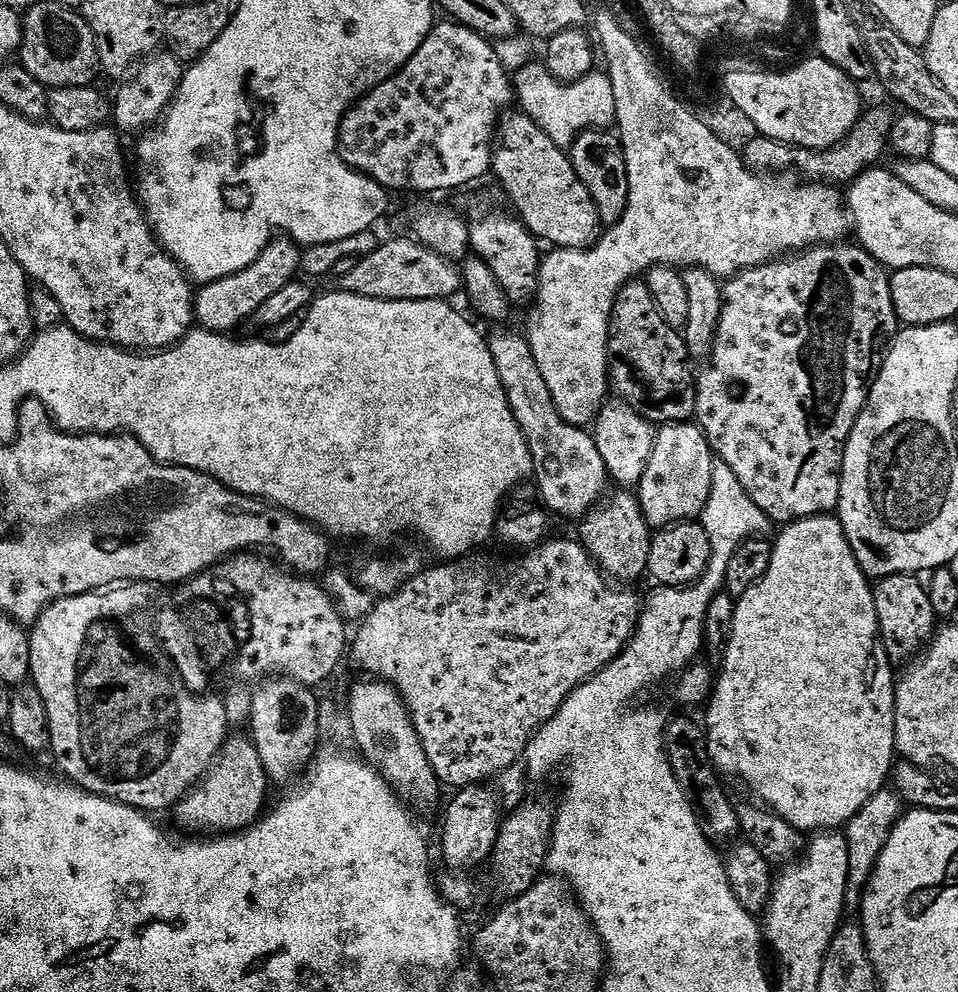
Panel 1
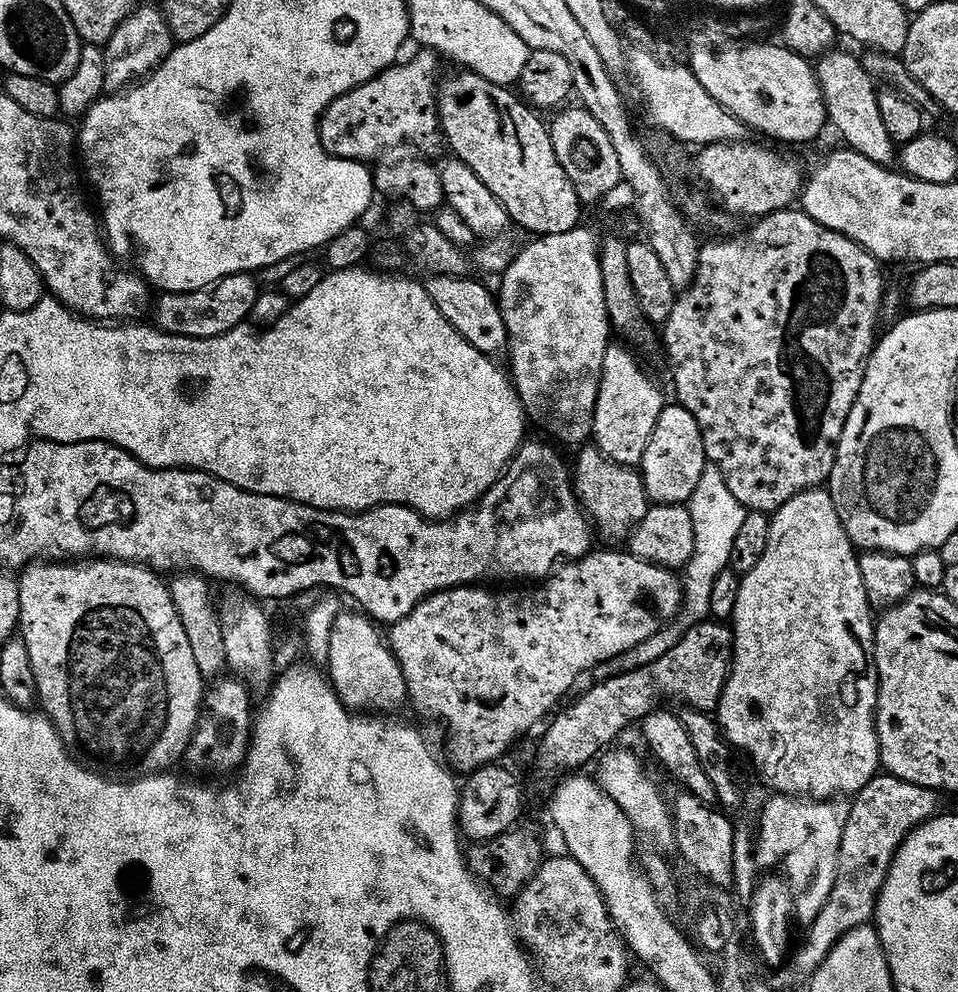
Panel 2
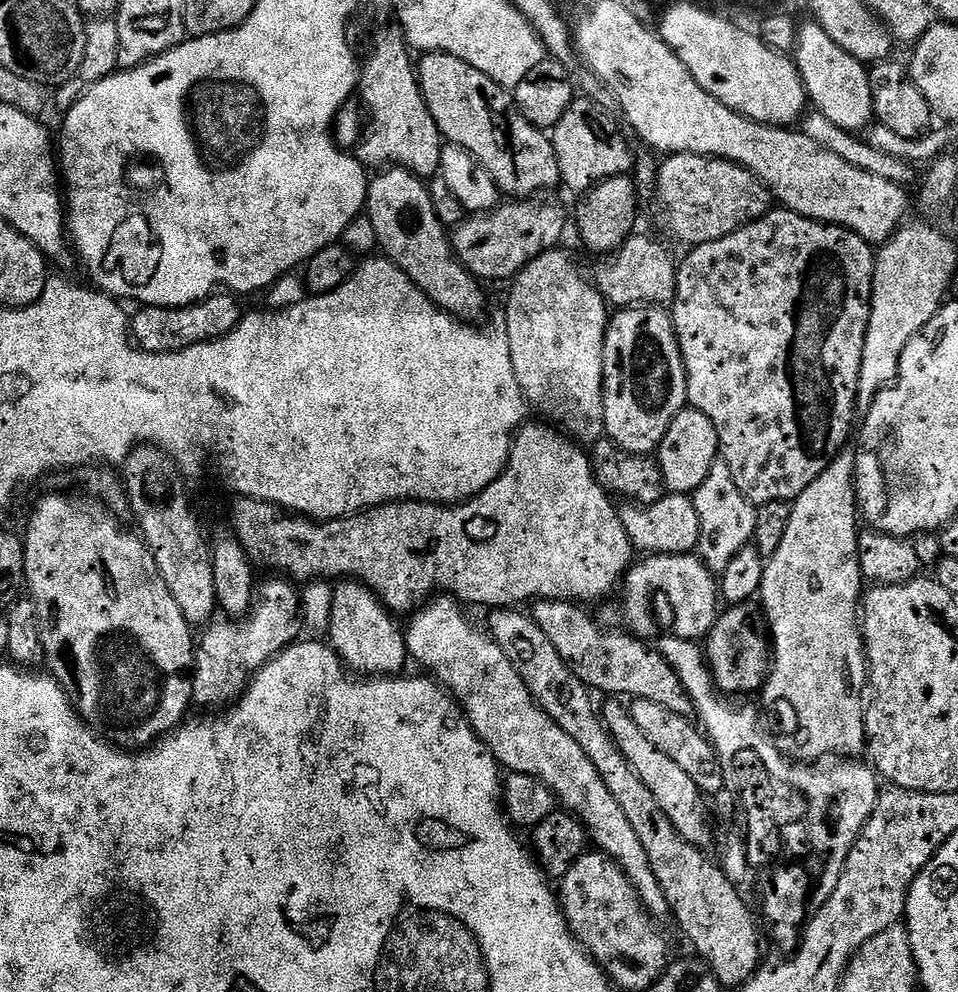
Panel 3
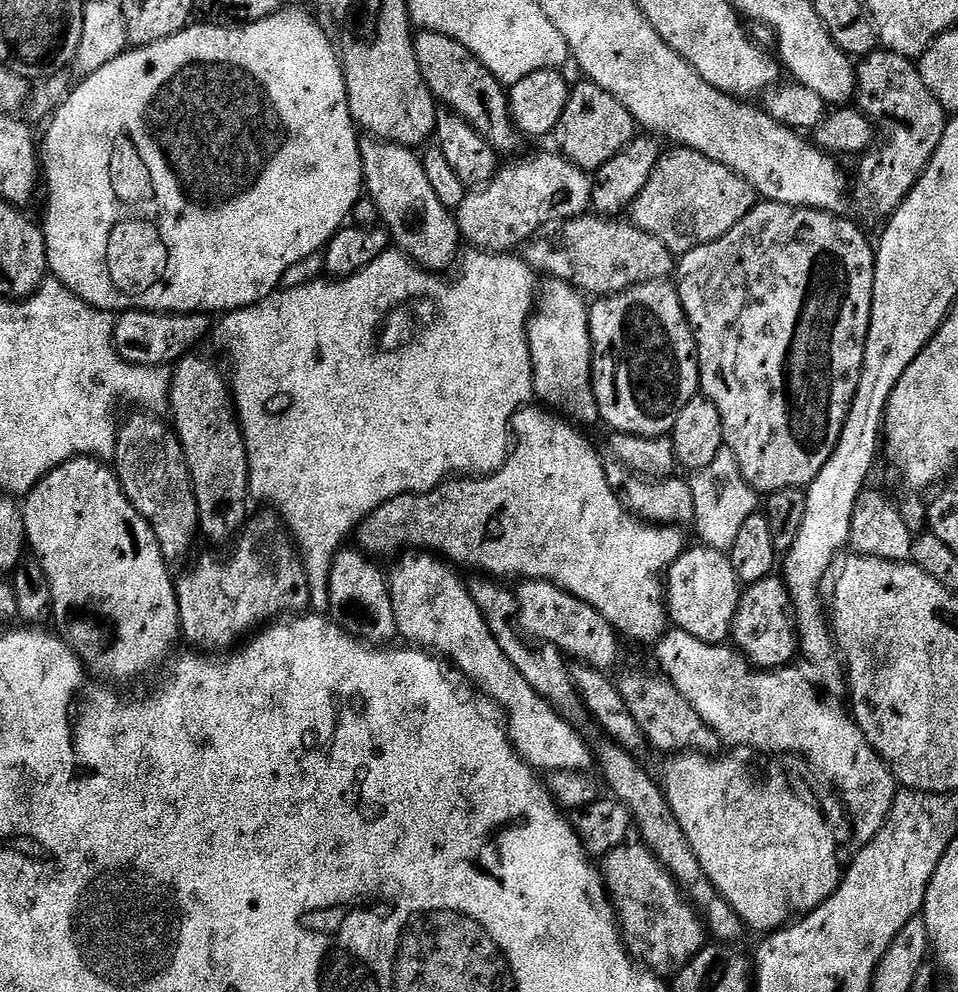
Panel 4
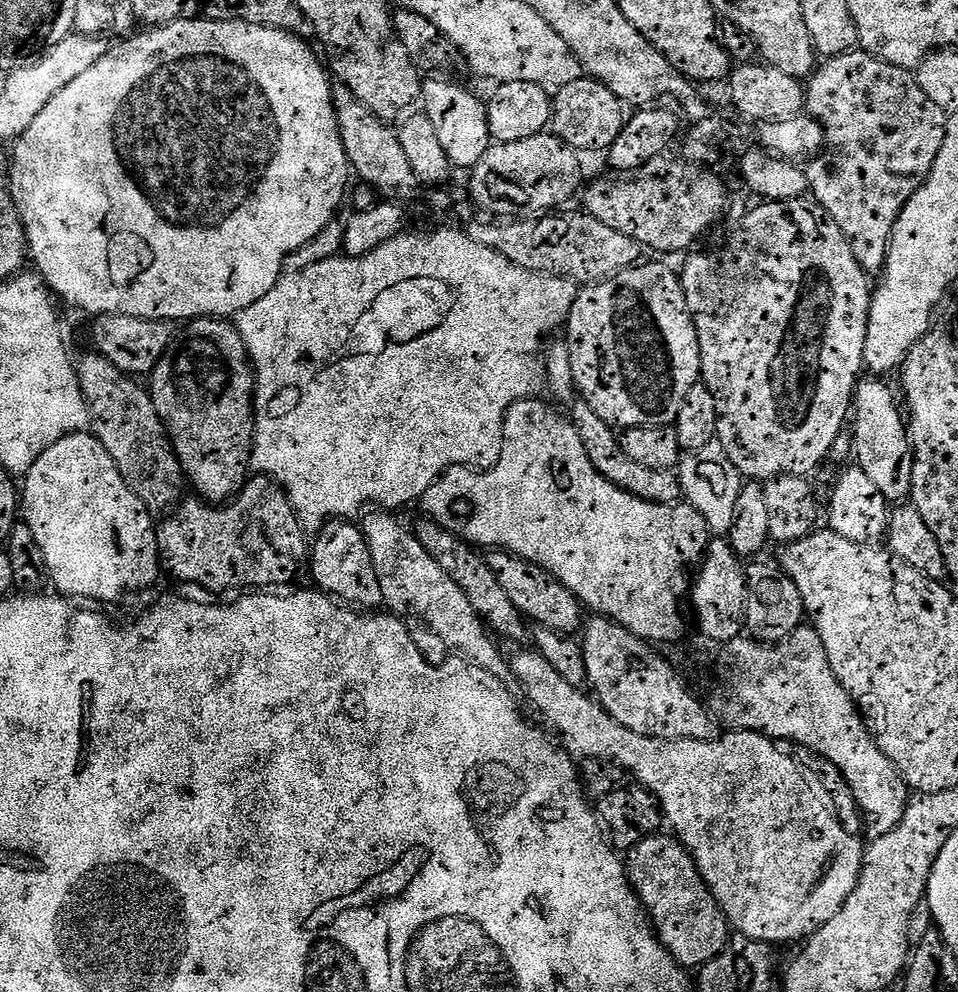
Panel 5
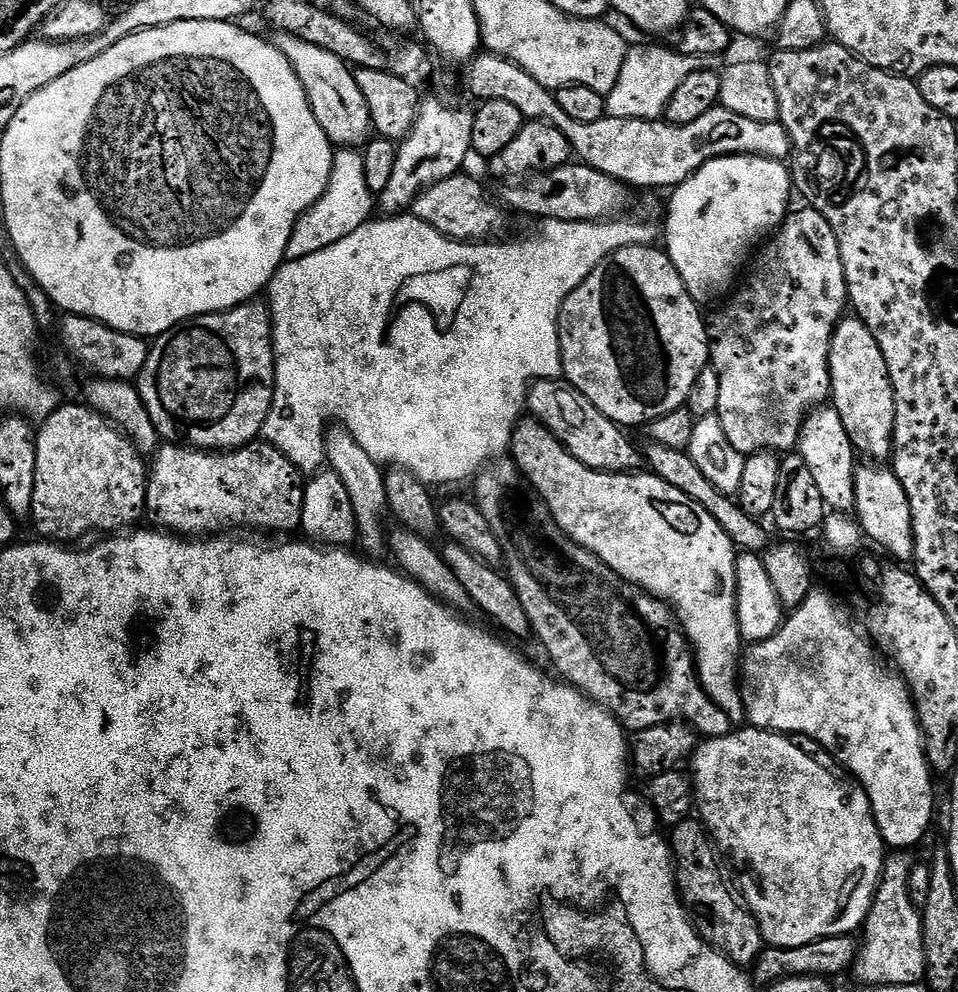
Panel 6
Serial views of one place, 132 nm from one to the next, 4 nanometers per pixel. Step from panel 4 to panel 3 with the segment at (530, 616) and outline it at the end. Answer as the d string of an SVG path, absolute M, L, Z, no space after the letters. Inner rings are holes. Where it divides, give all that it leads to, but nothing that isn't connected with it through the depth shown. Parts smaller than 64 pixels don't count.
M538 600L531 608L530 615L542 634L550 638L554 650L558 650L560 657L589 689L605 692L608 698L628 696L632 700L658 702L658 706L666 706L666 710L674 710L680 716L688 716L693 711L692 700L684 692L678 676L655 647L644 645L647 643L643 639L624 630L607 632L599 628L580 609L583 607L571 600Z

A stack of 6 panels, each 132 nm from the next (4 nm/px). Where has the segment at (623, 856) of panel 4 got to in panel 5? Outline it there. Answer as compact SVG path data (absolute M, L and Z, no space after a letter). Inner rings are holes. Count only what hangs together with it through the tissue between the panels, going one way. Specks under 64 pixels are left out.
M653 834L637 839L632 853L626 856L628 882L646 909L665 950L681 968L696 970L718 958L718 954L728 947L730 925L688 849L675 835L664 835Z

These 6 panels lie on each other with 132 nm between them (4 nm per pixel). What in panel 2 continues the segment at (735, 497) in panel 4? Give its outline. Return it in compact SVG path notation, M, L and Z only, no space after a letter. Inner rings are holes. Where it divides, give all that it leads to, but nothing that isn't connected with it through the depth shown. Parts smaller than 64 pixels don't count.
M715 466L705 468L702 482L698 482L698 490L694 490L686 507L694 522L694 554L686 569L688 577L682 580L682 616L693 625L705 623L711 617L710 596L714 594L714 582L718 582L723 572L729 571L734 537L738 535L742 522L746 522L749 511L741 506L734 494L730 494L730 486L726 486L724 475Z

